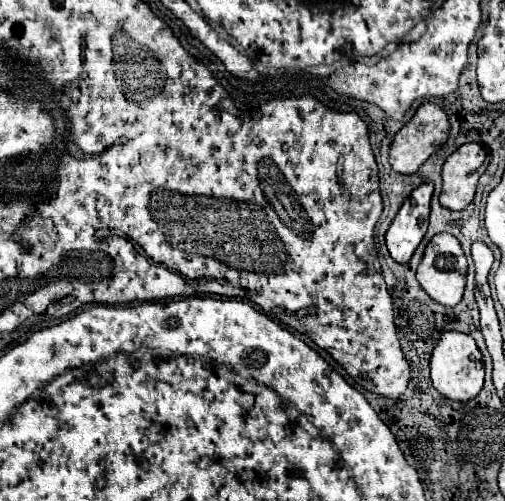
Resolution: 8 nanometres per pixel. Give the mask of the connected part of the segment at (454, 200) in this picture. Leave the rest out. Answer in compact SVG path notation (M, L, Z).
M463 144L443 164L443 190L439 202L447 210L463 210L471 204L479 176L489 164L483 144Z

